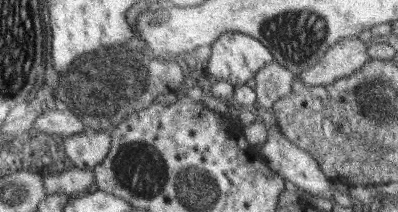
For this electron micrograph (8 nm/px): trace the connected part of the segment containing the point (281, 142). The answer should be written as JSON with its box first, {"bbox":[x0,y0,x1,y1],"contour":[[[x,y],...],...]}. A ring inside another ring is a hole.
{"bbox":[250,101,334,196],"contour":[[[258,101],[250,109],[257,115],[258,120],[268,128],[269,138],[263,146],[262,156],[269,161],[269,167],[273,167],[281,177],[293,183],[293,188],[297,190],[306,191],[316,196],[329,196],[331,192],[334,192],[333,181],[325,176],[325,173],[319,168],[319,163],[310,155],[309,151],[295,145],[287,135],[276,134],[275,131],[279,127],[273,110],[263,109],[258,105]]]}

